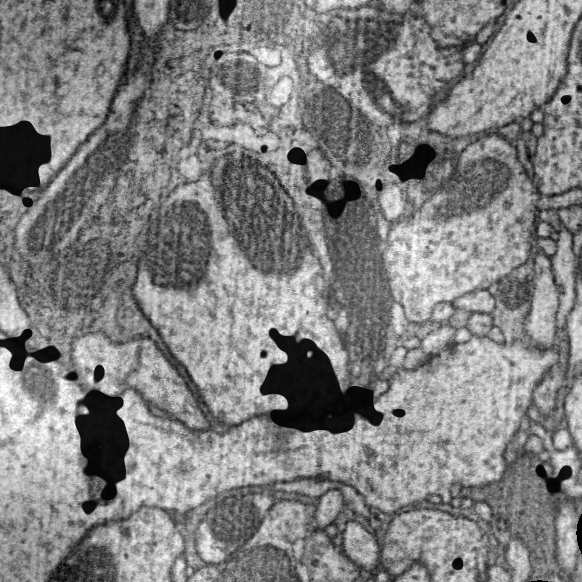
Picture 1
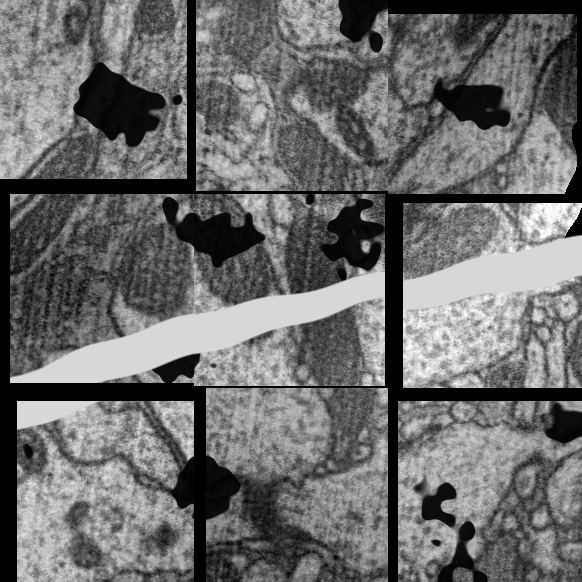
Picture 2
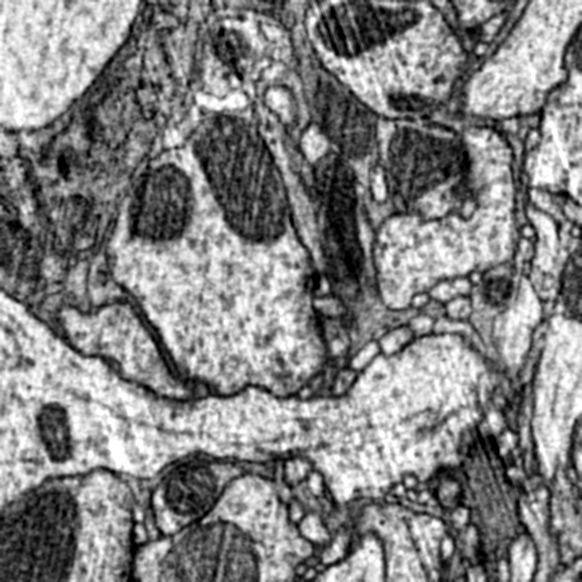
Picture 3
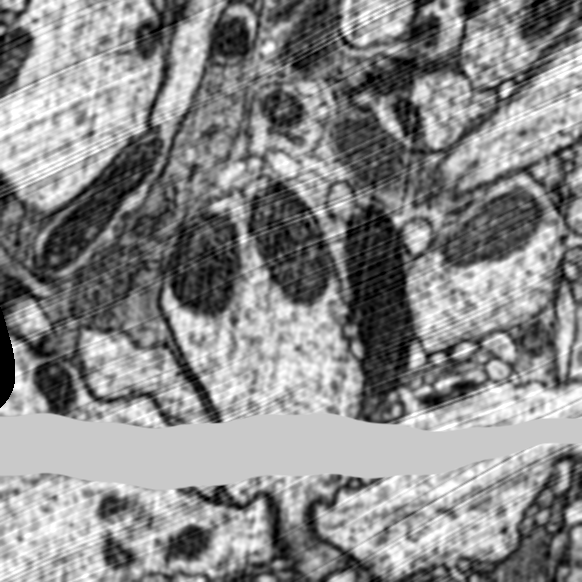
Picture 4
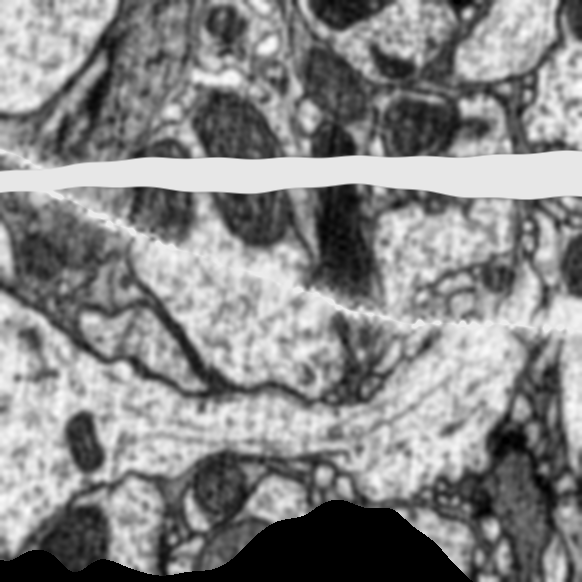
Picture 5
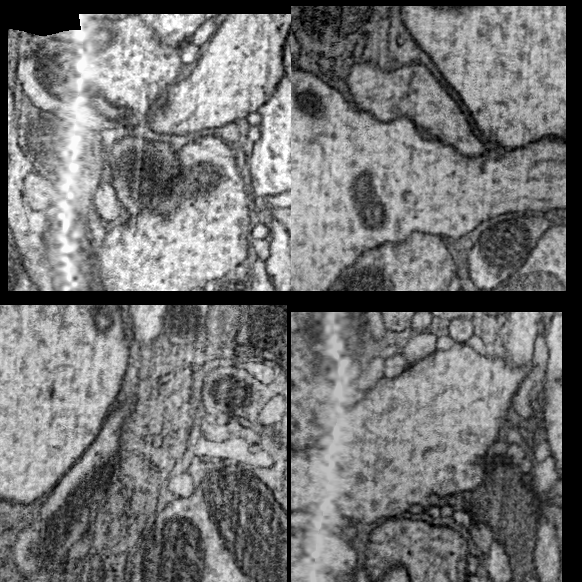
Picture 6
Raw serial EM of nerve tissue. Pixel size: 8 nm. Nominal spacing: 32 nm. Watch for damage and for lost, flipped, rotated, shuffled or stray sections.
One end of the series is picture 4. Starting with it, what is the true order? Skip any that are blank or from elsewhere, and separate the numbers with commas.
4, 2, 1, 6, 5, 3

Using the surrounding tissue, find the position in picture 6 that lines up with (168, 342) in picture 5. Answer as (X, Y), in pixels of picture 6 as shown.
(445, 104)

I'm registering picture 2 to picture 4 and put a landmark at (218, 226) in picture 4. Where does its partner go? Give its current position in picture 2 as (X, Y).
(171, 240)

